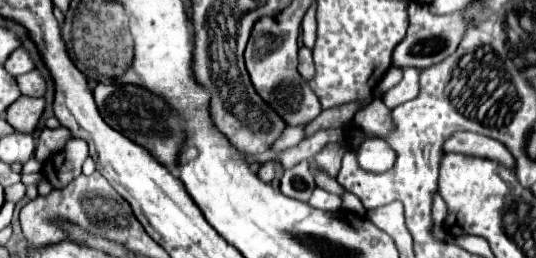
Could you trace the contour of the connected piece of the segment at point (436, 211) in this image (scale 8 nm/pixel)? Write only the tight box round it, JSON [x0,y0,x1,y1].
[432,194,446,228]

